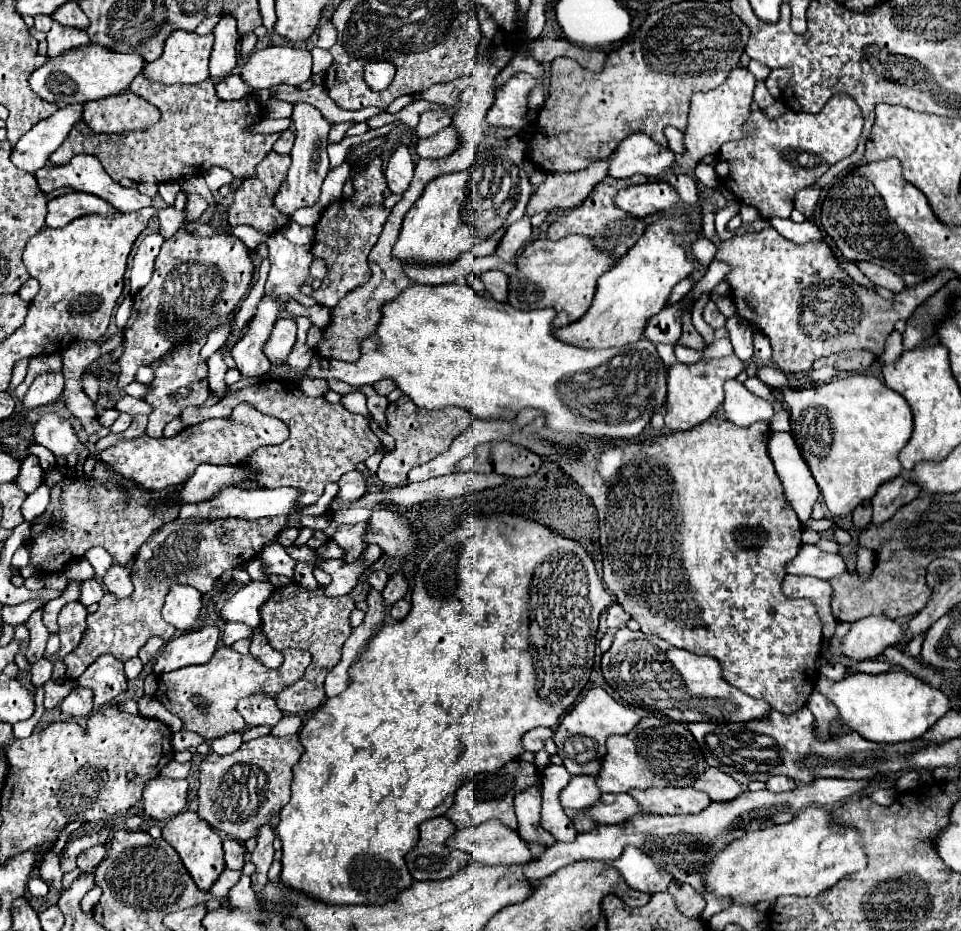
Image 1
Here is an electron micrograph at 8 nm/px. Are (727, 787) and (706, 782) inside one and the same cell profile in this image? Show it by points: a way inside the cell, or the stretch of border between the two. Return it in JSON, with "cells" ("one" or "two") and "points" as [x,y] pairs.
{"cells":"one","points":[[716,789]]}

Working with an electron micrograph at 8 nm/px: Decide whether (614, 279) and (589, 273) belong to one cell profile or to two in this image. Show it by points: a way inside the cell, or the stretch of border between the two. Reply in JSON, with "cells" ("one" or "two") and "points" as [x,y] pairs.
{"cells":"two","points":[[585,313],[589,306],[591,306],[591,302],[593,302],[597,280],[605,272],[608,272],[616,264],[616,261]]}

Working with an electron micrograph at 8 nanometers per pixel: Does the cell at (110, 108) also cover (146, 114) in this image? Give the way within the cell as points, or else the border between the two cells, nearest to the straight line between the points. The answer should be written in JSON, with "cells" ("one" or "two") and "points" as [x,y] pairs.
{"cells":"one","points":[[128,109]]}

